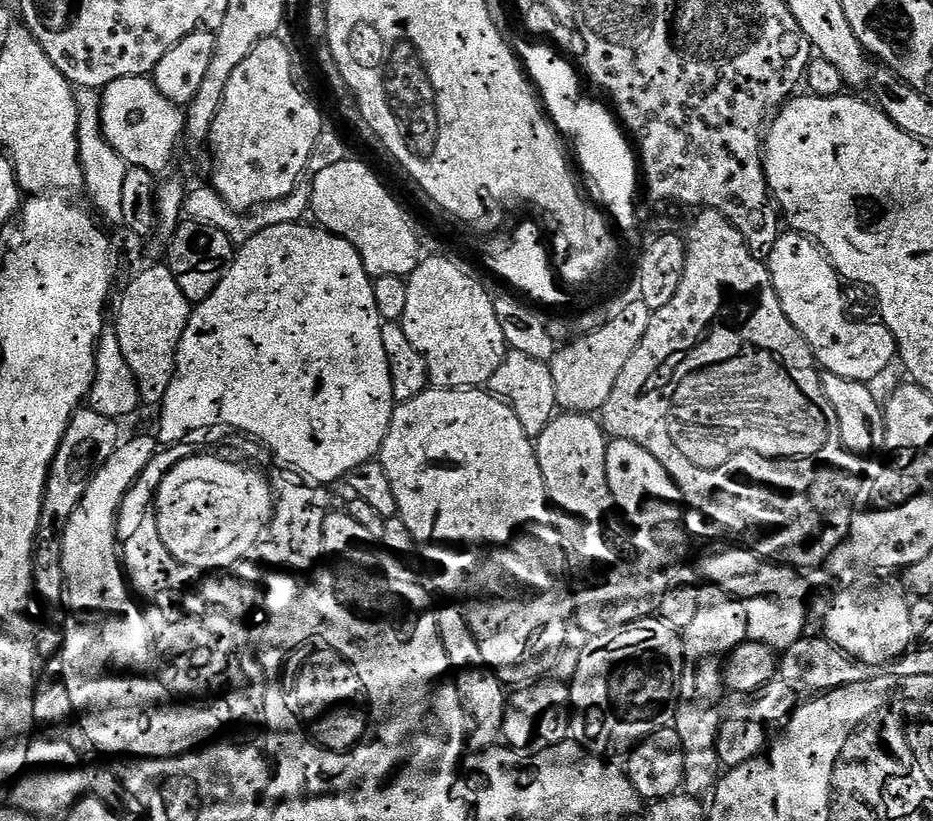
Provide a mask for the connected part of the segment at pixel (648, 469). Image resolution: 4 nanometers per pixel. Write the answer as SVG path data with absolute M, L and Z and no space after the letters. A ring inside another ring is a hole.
M612 440L606 450L606 482L610 482L610 494L616 503L616 511L632 528L657 528L663 524L675 524L682 516L682 501L678 486L666 474L662 462L629 440Z

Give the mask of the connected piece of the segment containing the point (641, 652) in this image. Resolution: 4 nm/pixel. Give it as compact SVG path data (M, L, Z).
M649 618L639 620L626 626L618 626L618 630L606 630L606 634L598 634L586 642L586 650L582 650L582 659L578 661L578 670L571 678L571 739L582 745L593 756L601 758L623 757L632 751L637 744L650 734L669 727L676 719L676 707L680 705L680 687L682 686L682 666L684 665L684 637L675 628L671 628L665 620Z

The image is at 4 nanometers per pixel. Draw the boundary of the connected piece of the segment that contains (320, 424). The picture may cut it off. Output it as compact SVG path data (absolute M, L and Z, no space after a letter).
M306 223L270 226L239 245L213 292L193 307L186 330L178 342L176 367L172 373L170 390L166 390L163 400L158 405L158 440L161 445L187 441L193 435L191 432L200 432L203 428L216 428L219 424L225 424L228 428L237 428L238 431L261 440L282 463L297 468L302 475L309 476L304 478L320 486L331 486L335 480L343 481L348 472L354 470L354 466L362 466L362 462L379 457L382 442L390 430L392 409L397 403L390 378L390 362L386 358L385 348L382 347L382 321L378 314L378 306L374 302L373 277L364 269L358 250L354 250L350 242L322 227Z

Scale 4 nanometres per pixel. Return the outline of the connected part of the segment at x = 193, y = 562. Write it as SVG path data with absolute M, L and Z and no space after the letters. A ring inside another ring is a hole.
M197 454L169 470L156 492L158 534L162 534L166 550L170 550L170 554L186 567L222 570L218 568L230 567L247 550L248 539L251 541L262 531L272 516L273 497L273 485L262 473L232 460L223 460L220 456Z

